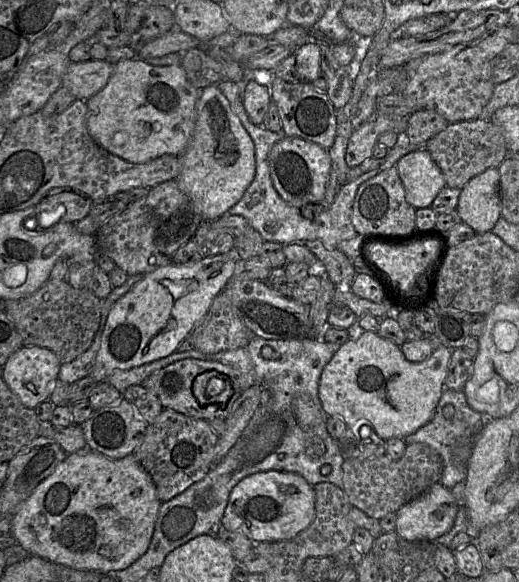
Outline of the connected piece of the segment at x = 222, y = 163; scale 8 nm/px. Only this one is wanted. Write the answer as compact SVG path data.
M218 85L199 90L194 131L188 147L179 155L182 170L176 181L202 220L213 221L238 203L252 183L255 177L255 148Z

